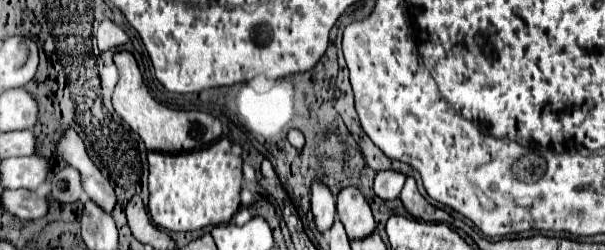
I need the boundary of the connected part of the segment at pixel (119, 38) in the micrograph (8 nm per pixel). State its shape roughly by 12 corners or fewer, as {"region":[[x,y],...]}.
{"region":[[103,19],[97,31],[101,51],[125,45],[127,33],[111,19]]}

